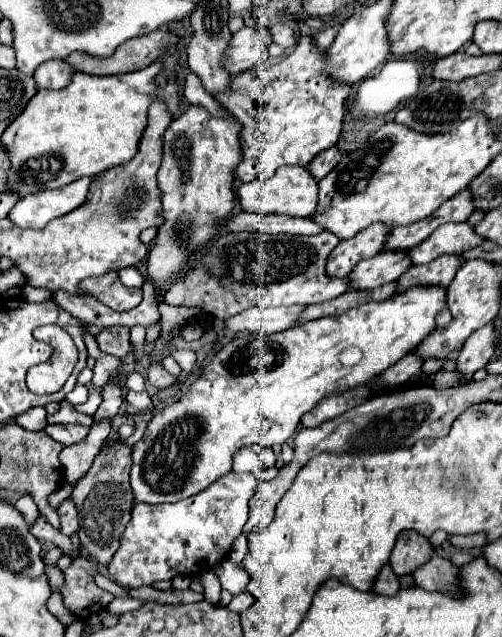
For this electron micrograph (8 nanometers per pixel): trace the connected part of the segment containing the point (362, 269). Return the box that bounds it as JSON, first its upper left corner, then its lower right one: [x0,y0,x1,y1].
[350,250,412,290]

